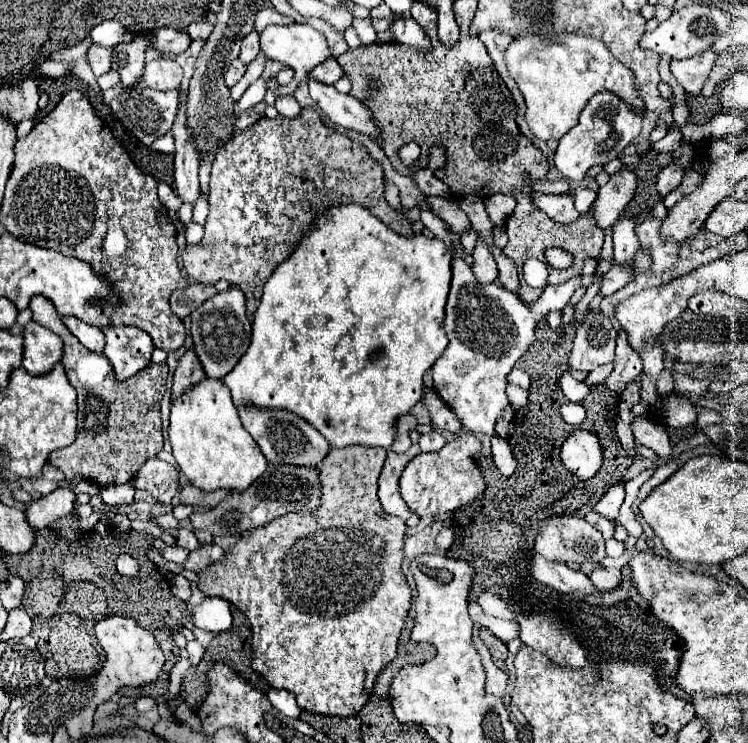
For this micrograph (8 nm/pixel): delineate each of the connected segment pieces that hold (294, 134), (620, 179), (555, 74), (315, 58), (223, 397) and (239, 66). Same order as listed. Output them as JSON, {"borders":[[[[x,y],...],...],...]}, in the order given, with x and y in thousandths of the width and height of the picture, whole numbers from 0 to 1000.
{"borders":[[[[405,145],[402,156],[400,159],[368,159],[368,162],[360,162],[357,156],[352,156],[346,164],[341,164],[338,170],[328,172],[328,175],[320,175],[298,199],[290,202],[290,210],[287,210],[287,218],[285,218],[285,226],[282,226],[282,261],[279,261],[279,291],[277,291],[277,301],[274,301],[274,318],[266,328],[261,331],[250,331],[245,339],[242,339],[242,347],[245,347],[245,355],[247,355],[247,363],[250,369],[261,377],[261,380],[269,380],[269,382],[287,382],[290,377],[303,377],[309,382],[317,382],[328,398],[330,398],[330,423],[333,428],[338,428],[346,406],[349,406],[349,396],[352,396],[352,382],[357,380],[357,374],[365,369],[365,363],[392,342],[392,336],[397,334],[397,328],[405,323],[405,318],[418,307],[418,299],[434,288],[440,280],[445,277],[459,277],[459,275],[483,275],[485,280],[496,283],[499,291],[504,291],[509,299],[515,299],[523,310],[528,310],[531,315],[536,318],[552,318],[552,304],[549,299],[536,288],[531,285],[528,280],[523,280],[515,269],[515,242],[512,242],[512,226],[509,221],[504,221],[499,213],[493,213],[491,202],[483,197],[483,194],[475,194],[472,188],[467,188],[464,183],[453,183],[448,175],[443,175],[437,167],[429,164],[426,153],[418,148],[418,145]]],[[[830,223],[809,250],[801,253],[798,269],[790,277],[793,291],[803,307],[817,304],[833,285],[833,280],[844,272],[852,250],[852,237],[844,226]]],[[[747,46],[747,48],[697,48],[689,51],[689,57],[675,70],[678,92],[683,105],[691,110],[694,121],[699,124],[702,140],[705,140],[705,167],[710,178],[721,188],[747,188],[761,172],[769,170],[769,148],[779,148],[782,137],[801,124],[801,121],[817,121],[825,129],[833,132],[838,140],[849,143],[852,148],[862,148],[862,140],[849,118],[849,105],[844,94],[838,94],[814,67],[806,57],[798,57],[793,51],[779,51],[771,46]]],[[[362,32],[346,46],[346,54],[354,78],[373,81],[376,86],[389,89],[397,97],[400,110],[416,92],[443,78],[434,48],[413,32]]],[[[274,509],[269,520],[261,520],[253,530],[229,541],[226,592],[239,633],[271,662],[295,657],[306,662],[328,662],[357,630],[357,619],[344,595],[320,565],[306,522],[285,509]]],[[[320,78],[317,81],[311,81],[309,83],[309,89],[306,89],[306,94],[301,97],[301,113],[309,118],[309,116],[314,116],[322,105],[325,105],[325,100],[330,97],[330,86],[325,86]]]]}

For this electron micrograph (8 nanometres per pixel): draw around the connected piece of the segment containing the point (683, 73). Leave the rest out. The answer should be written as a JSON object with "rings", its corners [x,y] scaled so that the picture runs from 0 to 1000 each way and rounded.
{"rings":[[[945,65],[943,70],[932,73],[921,81],[897,83],[897,97],[900,97],[902,108],[916,118],[918,127],[933,128],[943,108],[948,105],[959,78],[961,78],[961,73],[953,65]]]}

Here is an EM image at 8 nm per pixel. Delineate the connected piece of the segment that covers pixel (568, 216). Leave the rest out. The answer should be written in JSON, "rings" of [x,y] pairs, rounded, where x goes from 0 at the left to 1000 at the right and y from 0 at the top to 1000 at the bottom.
{"rings":[[[715,258],[715,269],[723,280],[729,280],[729,285],[742,296],[742,299],[753,299],[753,301],[763,301],[774,293],[774,285],[769,283],[769,275],[766,275],[766,258],[758,258],[758,261],[745,261],[745,264],[737,264],[737,261],[723,261],[723,258]]]}

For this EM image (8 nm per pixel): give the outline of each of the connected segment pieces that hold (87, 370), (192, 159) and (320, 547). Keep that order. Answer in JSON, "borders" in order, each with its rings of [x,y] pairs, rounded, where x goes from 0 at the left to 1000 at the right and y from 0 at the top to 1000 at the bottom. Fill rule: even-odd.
{"borders":[[[[44,398],[39,415],[44,420],[44,431],[84,455],[87,479],[82,490],[87,493],[95,520],[103,525],[106,541],[103,592],[90,603],[74,606],[66,614],[66,622],[84,633],[90,646],[98,646],[103,638],[132,654],[167,651],[178,646],[186,630],[218,606],[213,541],[221,530],[223,490],[199,490],[172,511],[154,511],[146,485],[106,463],[106,458],[82,433],[82,425],[66,401]]],[[[242,127],[242,145],[237,151],[237,162],[231,170],[231,183],[234,183],[234,253],[239,266],[247,275],[261,277],[263,266],[266,266],[266,210],[263,210],[263,199],[261,191],[255,188],[247,162],[250,162],[250,151],[247,151],[247,137],[250,129]]],[[[464,600],[464,603],[443,603],[434,622],[426,627],[429,635],[429,678],[416,692],[381,692],[376,697],[368,697],[357,708],[349,708],[344,713],[333,713],[322,721],[322,727],[301,743],[298,756],[287,756],[266,770],[269,789],[279,802],[293,802],[320,818],[336,837],[338,845],[338,899],[365,923],[365,926],[381,926],[394,934],[400,953],[421,961],[434,964],[475,964],[488,945],[496,937],[501,913],[507,904],[528,886],[533,851],[539,845],[539,837],[549,818],[549,791],[544,789],[544,781],[536,770],[539,759],[539,721],[541,721],[541,703],[536,697],[520,694],[512,689],[507,670],[504,670],[504,646],[515,624],[515,603],[493,603],[493,600]]]]}

